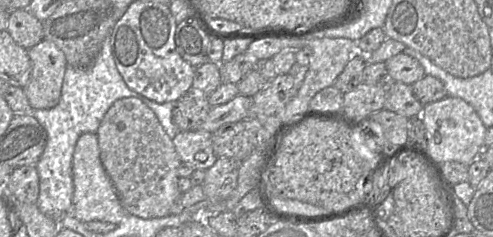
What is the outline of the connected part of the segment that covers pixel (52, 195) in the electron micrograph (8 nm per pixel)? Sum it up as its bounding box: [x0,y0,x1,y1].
[32,36,181,221]

